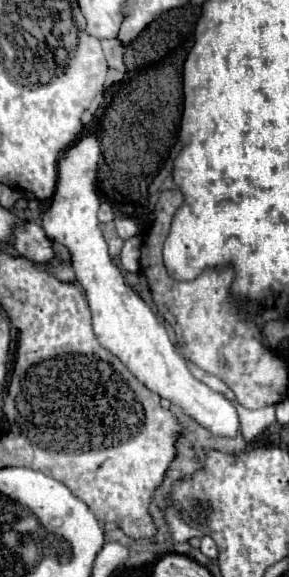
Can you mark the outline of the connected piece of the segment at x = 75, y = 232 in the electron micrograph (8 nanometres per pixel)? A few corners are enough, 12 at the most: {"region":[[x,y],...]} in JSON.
{"region":[[101,150],[59,160],[43,230],[67,248],[93,330],[139,382],[213,436],[235,406],[193,378],[109,256],[97,220]]}

